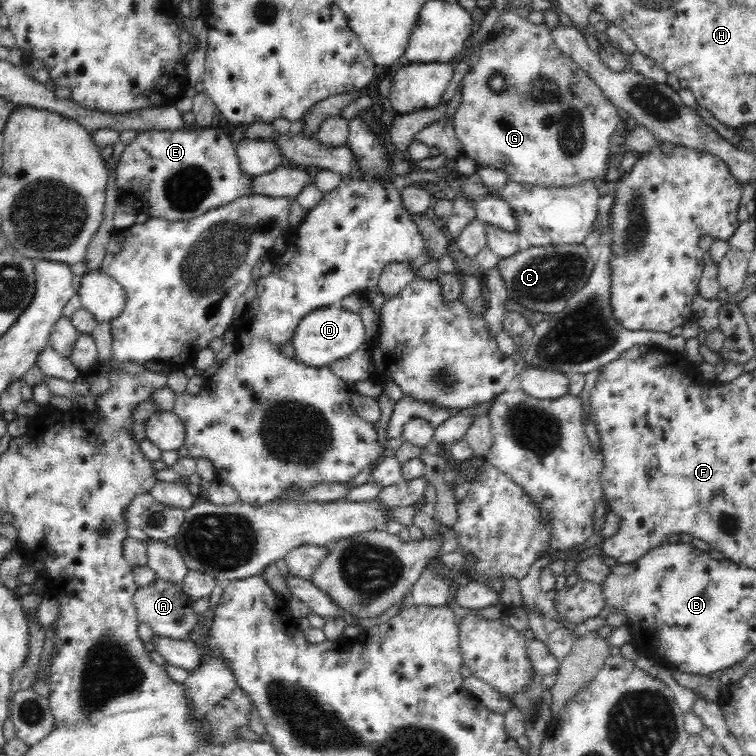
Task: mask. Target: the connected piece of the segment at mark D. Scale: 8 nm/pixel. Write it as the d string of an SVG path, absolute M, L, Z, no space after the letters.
M339 305L313 310L301 318L290 340L294 347L294 359L316 368L329 367L333 362L346 358L355 350L368 344L361 315Z

